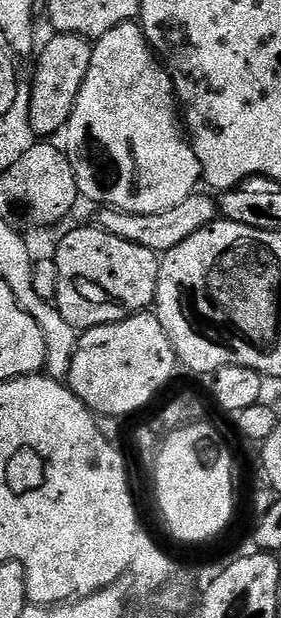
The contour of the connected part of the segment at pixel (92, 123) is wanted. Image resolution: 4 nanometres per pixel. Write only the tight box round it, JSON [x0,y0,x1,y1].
[63,22,202,213]

